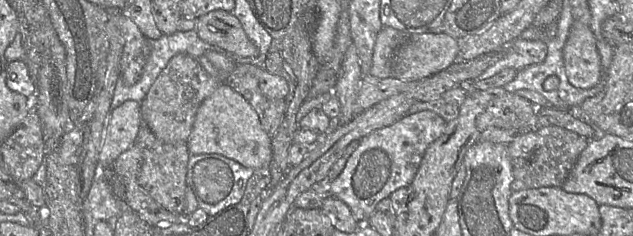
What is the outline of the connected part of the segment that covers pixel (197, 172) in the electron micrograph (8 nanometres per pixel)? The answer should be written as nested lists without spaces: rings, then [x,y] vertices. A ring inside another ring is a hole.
[[[220,154],[190,155],[186,184],[195,195],[198,206],[211,216],[231,205],[237,204],[242,199],[247,182],[253,173],[253,168],[244,167]]]

